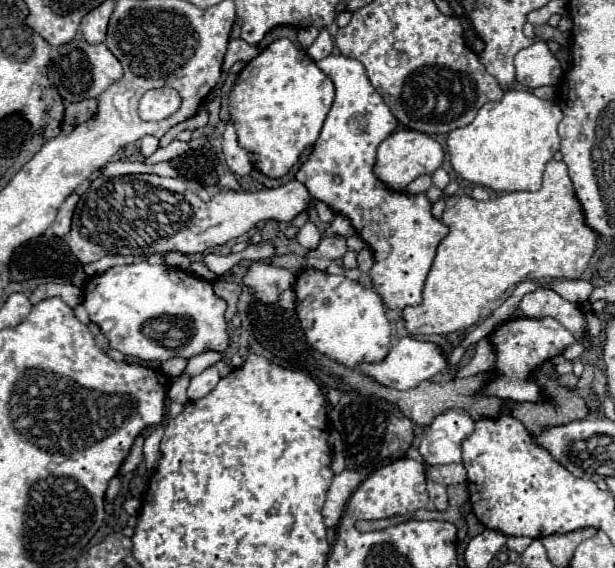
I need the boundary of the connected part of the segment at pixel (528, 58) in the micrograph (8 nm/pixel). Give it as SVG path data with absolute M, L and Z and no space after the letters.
M536 41L534 45L518 51L514 65L516 81L528 89L536 89L542 85L558 85L562 79L560 63L550 53L544 41Z

